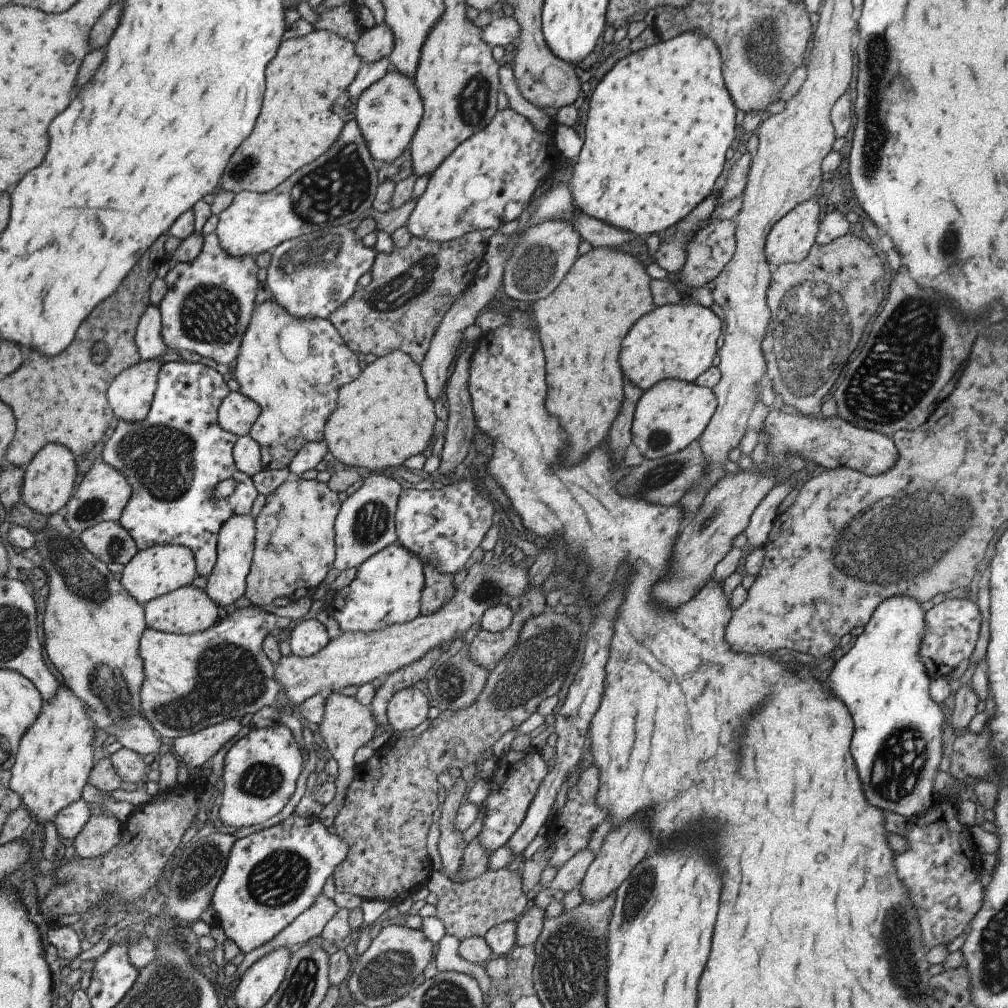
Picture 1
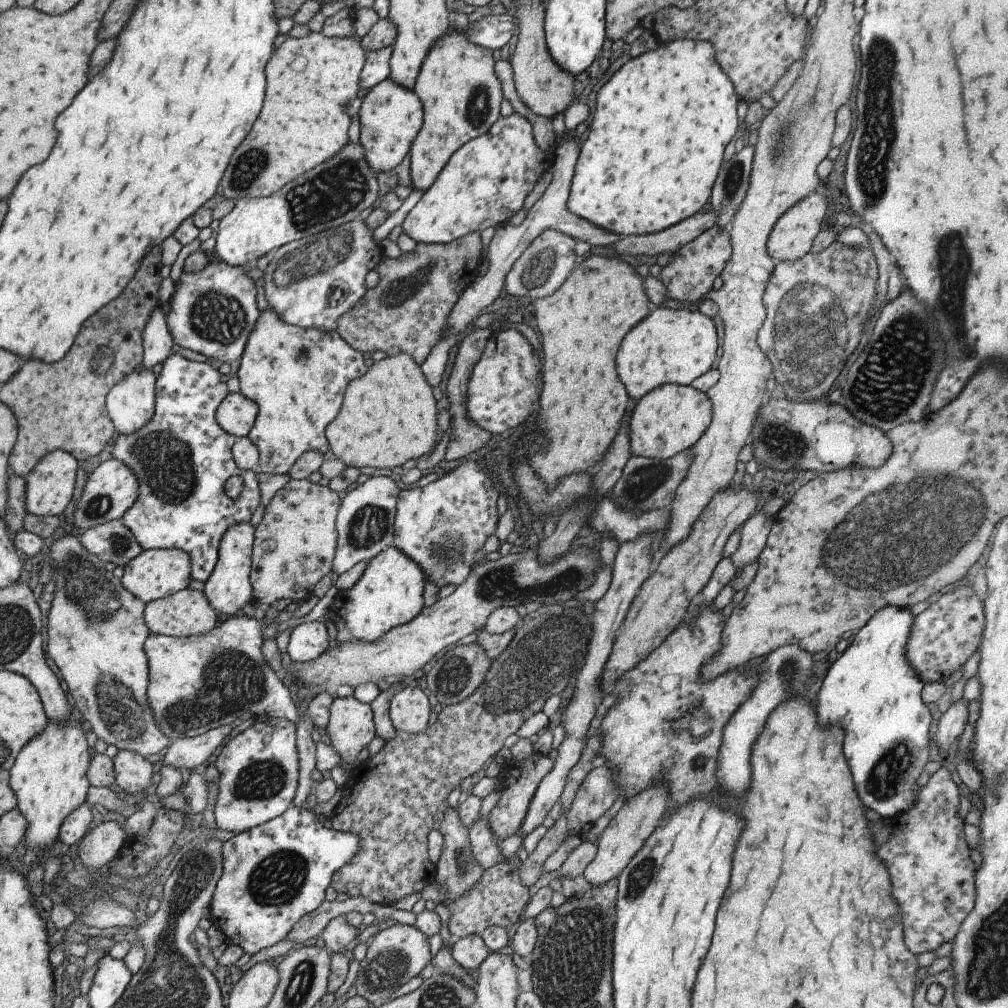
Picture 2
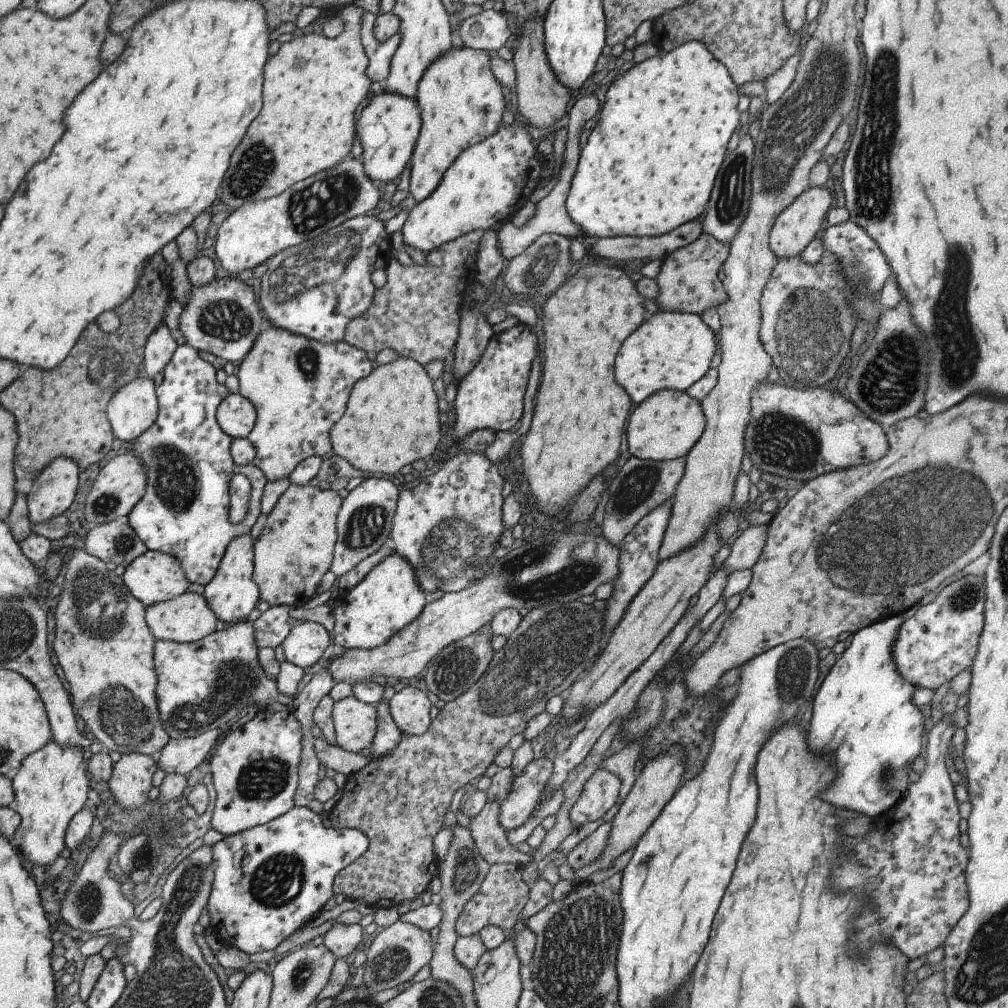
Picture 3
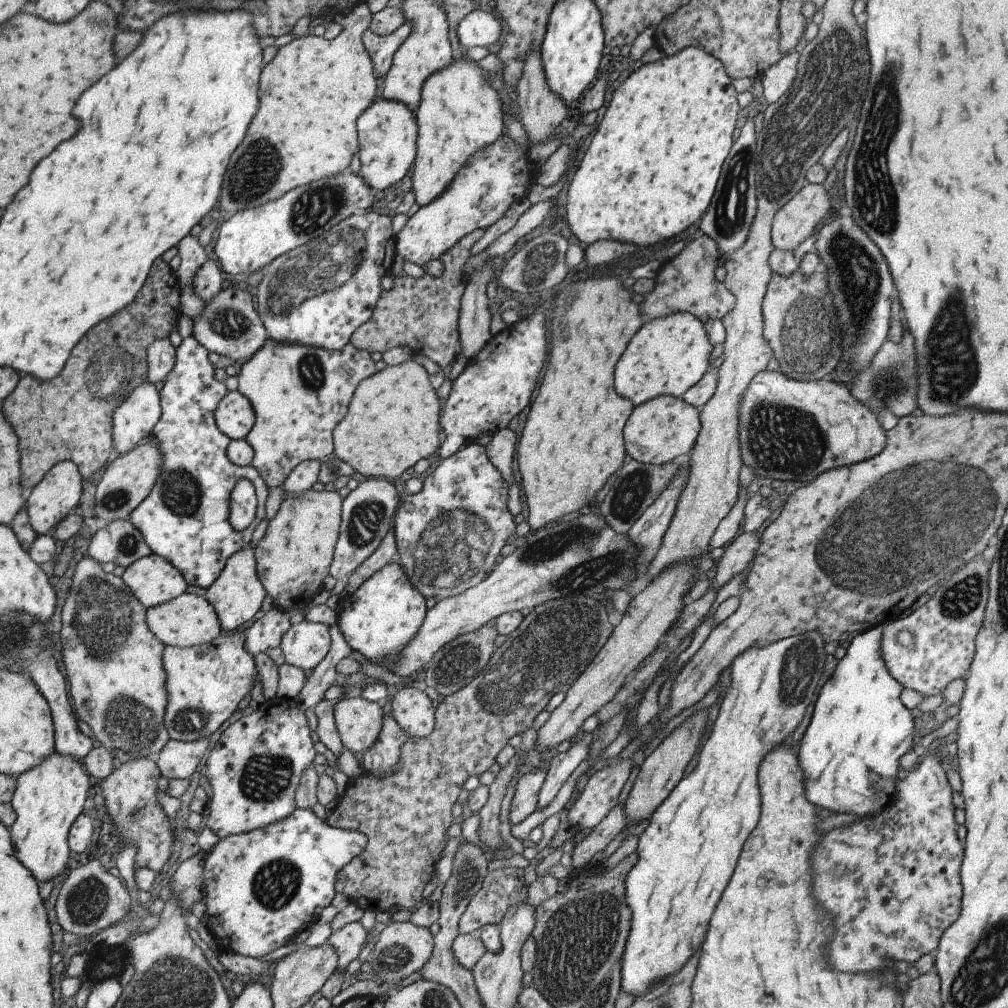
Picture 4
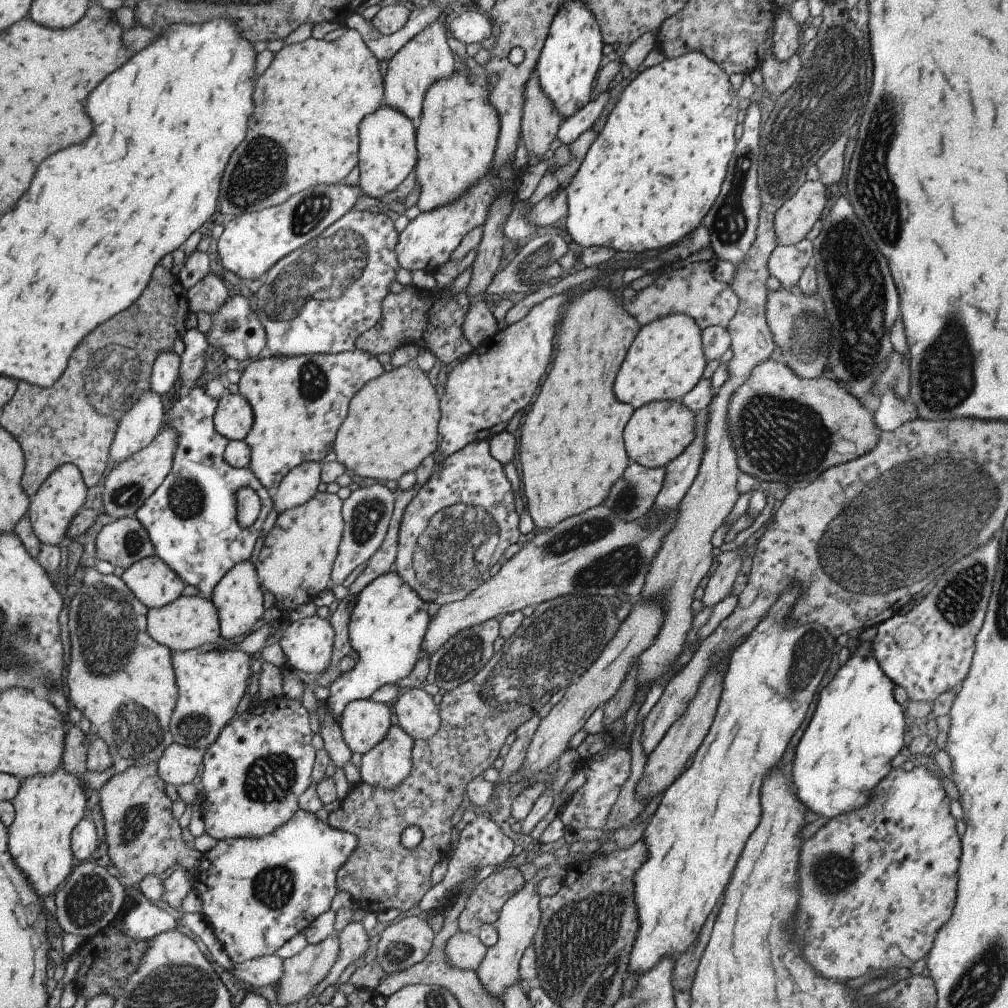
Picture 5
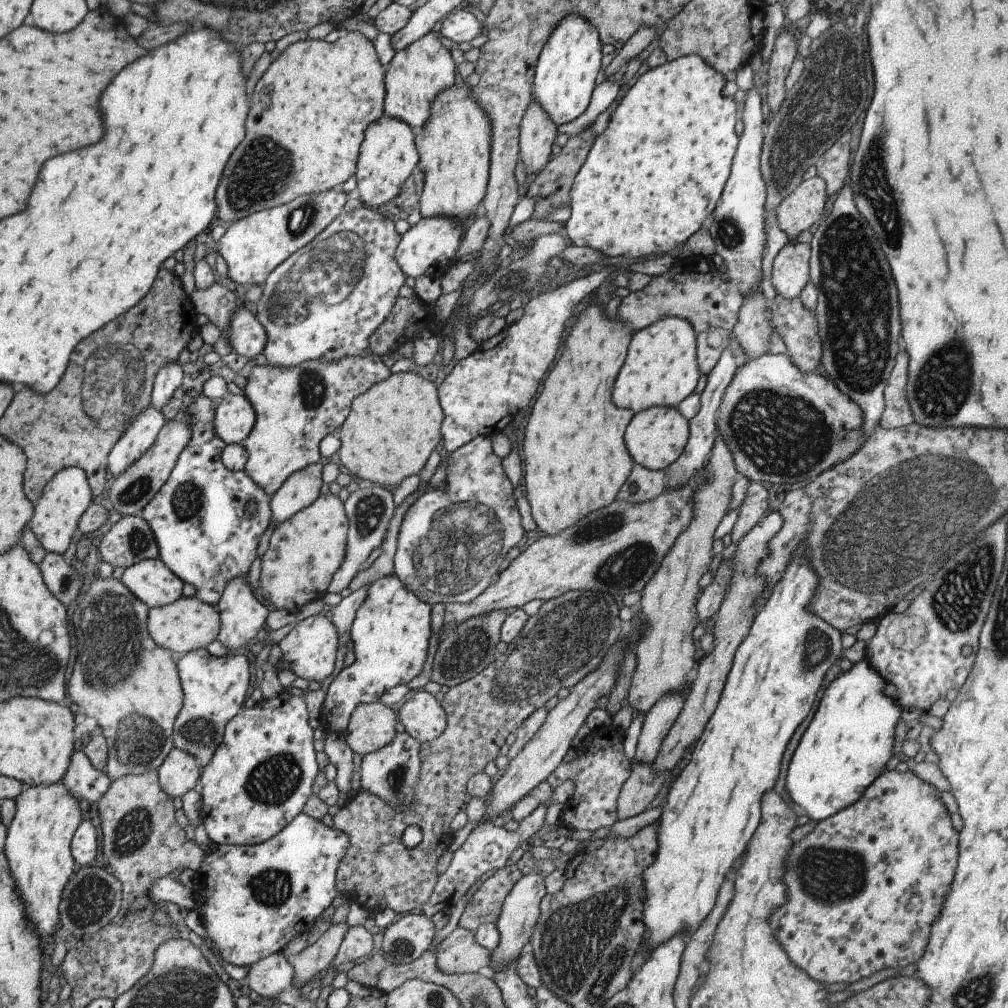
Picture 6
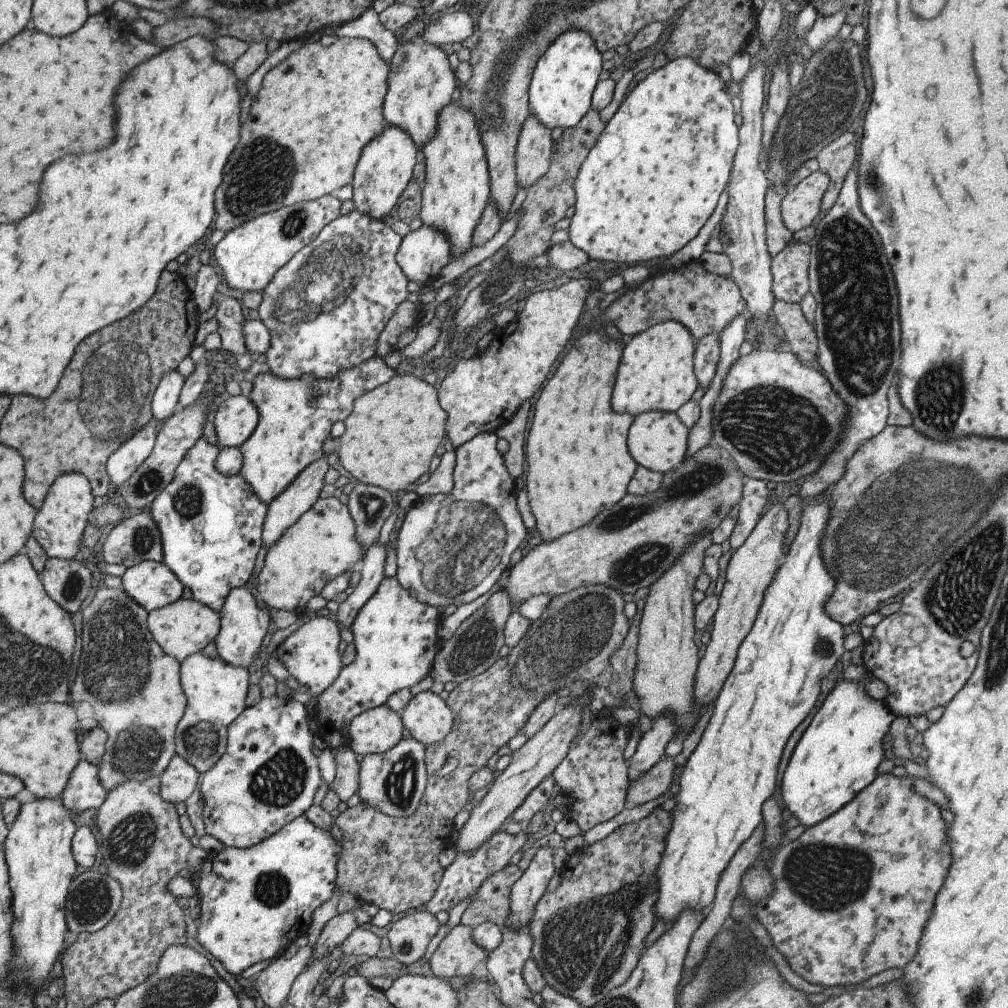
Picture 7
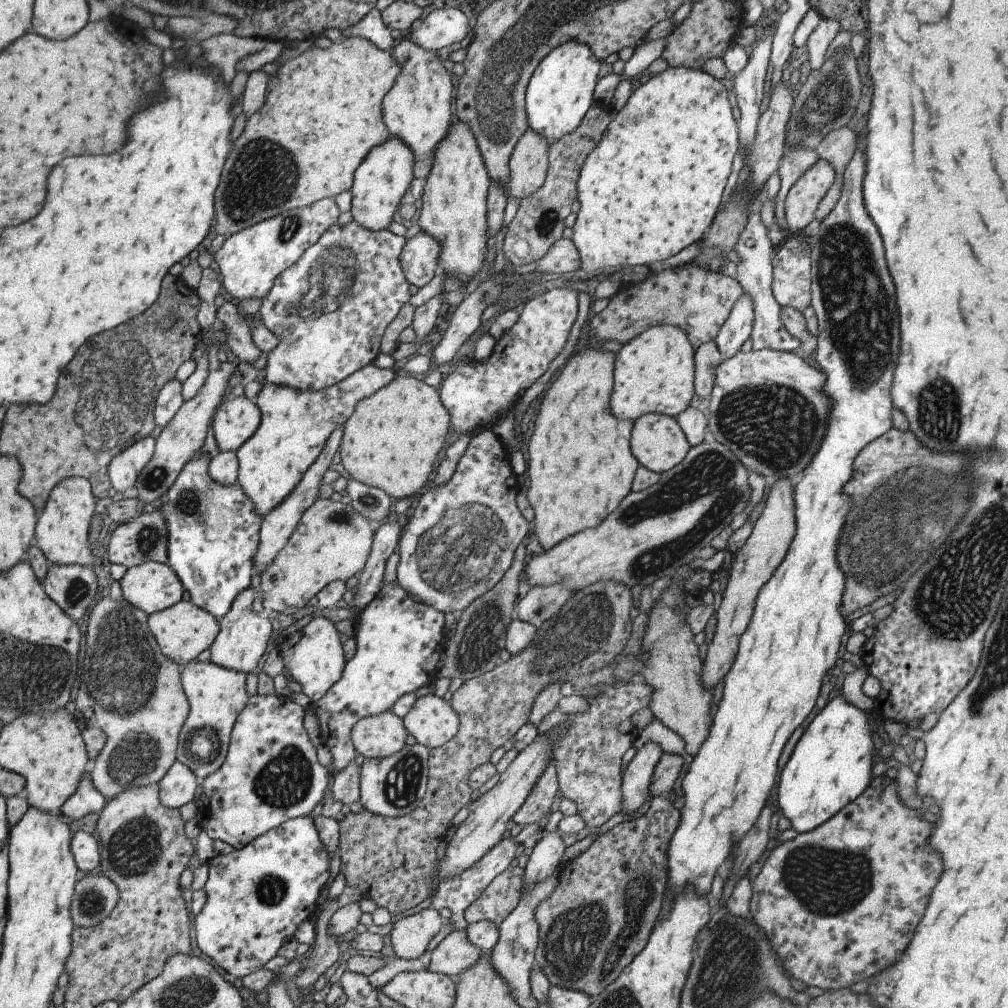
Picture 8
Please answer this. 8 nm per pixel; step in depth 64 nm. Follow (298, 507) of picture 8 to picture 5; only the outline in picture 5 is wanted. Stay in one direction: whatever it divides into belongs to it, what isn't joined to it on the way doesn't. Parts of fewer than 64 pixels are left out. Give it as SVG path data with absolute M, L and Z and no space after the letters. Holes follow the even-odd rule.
M305 462L284 476L272 493L273 507L280 514L283 510L304 504L314 496L321 482L321 466L318 462Z

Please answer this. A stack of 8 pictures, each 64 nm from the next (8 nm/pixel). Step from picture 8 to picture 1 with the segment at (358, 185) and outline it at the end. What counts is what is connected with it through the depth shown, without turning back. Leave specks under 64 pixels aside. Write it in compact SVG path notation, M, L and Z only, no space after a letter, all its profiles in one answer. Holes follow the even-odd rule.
M391 67L379 81L373 82L355 98L354 118L374 162L378 165L394 160L408 148L422 116L423 102L415 76L408 76Z

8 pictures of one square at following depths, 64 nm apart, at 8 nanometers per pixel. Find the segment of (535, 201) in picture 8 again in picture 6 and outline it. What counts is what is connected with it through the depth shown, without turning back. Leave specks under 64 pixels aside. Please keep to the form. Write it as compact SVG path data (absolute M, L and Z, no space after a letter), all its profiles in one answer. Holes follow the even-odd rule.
M592 127L585 129L578 136L570 137L564 146L556 149L552 158L547 162L543 171L534 180L529 188L527 196L540 196L535 206L535 211L530 219L536 217L541 221L548 221L545 216L560 205L569 205L570 189L575 181L580 167L584 164L588 151L595 141L596 136L591 132Z

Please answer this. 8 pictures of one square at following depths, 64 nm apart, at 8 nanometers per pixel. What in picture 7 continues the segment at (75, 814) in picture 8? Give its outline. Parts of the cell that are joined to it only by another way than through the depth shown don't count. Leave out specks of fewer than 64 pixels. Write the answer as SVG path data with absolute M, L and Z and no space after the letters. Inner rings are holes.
M82 757L70 773L61 798L67 809L80 814L88 808L99 809L107 793L99 777L99 768Z

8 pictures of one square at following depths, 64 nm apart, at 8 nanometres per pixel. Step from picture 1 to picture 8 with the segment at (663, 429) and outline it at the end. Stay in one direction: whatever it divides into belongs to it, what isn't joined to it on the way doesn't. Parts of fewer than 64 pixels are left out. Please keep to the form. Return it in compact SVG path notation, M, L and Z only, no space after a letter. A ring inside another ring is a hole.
M648 413L644 418L634 422L630 448L640 465L662 474L684 460L690 445L675 417L660 413Z

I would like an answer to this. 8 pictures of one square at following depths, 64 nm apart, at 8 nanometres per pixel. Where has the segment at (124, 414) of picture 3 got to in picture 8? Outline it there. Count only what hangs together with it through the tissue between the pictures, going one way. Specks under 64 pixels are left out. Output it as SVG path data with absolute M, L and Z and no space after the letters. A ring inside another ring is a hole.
M151 435L138 439L121 450L108 465L111 485L124 492L135 485L141 470L147 465L155 451L155 440Z

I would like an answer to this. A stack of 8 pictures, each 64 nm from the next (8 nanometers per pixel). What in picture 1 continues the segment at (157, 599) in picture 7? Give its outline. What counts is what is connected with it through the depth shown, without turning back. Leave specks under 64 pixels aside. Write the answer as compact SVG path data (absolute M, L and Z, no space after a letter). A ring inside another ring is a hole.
M154 545L146 550L138 551L128 564L125 564L121 585L136 600L145 604L148 601L168 594L180 587L191 585L198 577L195 556L192 550L182 545Z

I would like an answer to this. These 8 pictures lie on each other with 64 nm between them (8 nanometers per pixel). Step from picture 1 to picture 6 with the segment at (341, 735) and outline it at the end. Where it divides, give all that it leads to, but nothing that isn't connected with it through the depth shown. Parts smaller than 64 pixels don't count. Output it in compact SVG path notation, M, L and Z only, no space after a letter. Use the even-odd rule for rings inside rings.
M380 702L358 705L350 715L343 737L353 752L364 756L395 737L396 715L394 709Z

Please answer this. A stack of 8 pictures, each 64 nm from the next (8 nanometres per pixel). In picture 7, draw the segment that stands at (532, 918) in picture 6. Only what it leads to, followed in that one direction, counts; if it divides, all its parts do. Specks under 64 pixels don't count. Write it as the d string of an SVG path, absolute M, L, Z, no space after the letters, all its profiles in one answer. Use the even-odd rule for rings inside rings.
M541 842L538 844L536 856L511 888L509 913L503 922L504 927L518 931L531 922L536 905L556 872L552 851L553 847L544 847Z

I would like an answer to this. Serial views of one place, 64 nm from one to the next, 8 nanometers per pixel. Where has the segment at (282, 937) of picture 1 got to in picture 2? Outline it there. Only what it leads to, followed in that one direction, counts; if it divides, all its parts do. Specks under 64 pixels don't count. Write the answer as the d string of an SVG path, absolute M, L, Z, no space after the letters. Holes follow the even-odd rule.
M352 897L345 902L326 901L324 899L319 907L311 913L305 914L294 928L286 935L292 942L306 942L314 936L321 936L324 927L337 916L347 915L350 911L358 911L363 915L374 913L378 920L392 918L392 922L403 925L415 926L417 912L400 910L396 904L388 906L385 904L373 903L371 900L362 897Z

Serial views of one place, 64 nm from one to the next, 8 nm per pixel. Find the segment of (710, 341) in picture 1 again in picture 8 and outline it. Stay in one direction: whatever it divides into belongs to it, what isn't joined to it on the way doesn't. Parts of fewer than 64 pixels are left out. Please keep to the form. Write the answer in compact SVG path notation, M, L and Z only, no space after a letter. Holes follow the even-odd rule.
M676 325L647 328L628 342L616 358L614 394L610 400L616 418L636 420L642 414L660 413L676 417L695 394L694 348L686 333Z

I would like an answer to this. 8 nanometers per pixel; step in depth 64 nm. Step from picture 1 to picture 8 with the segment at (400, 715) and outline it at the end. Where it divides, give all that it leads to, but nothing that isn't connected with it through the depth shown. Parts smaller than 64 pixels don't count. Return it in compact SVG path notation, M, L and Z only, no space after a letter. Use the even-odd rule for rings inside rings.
M435 693L420 696L404 718L406 730L416 742L433 749L444 746L459 729L452 705Z

